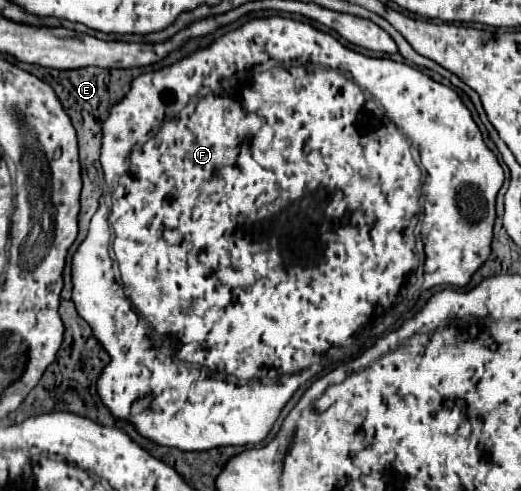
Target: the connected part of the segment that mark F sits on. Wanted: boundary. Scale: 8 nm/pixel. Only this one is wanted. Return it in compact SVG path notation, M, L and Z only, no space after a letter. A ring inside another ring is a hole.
M280 16L248 20L244 26L216 38L210 46L192 52L190 56L170 66L136 76L132 80L128 94L112 106L108 118L102 124L100 162L102 162L106 182L108 184L112 180L118 182L118 186L112 192L112 210L108 210L104 200L100 202L100 212L96 212L90 222L88 240L84 240L78 246L72 260L72 282L74 282L72 298L74 298L76 310L90 324L92 334L102 344L102 348L110 354L110 362L104 366L104 370L98 376L96 390L98 390L100 400L104 402L104 406L110 410L110 414L116 420L132 422L140 436L160 446L180 448L184 452L202 452L202 450L212 450L218 446L260 444L272 430L276 418L280 416L282 408L288 404L292 394L300 385L314 378L322 370L321 363L316 362L320 362L320 358L334 346L354 344L356 334L362 332L370 324L370 316L372 316L372 322L376 322L378 316L394 308L398 294L402 298L406 296L402 292L402 286L408 280L406 276L418 268L418 258L414 254L414 246L416 246L414 228L418 224L418 212L422 206L420 201L422 190L426 198L424 220L422 220L426 274L424 274L422 289L430 290L434 286L464 288L470 282L472 274L490 256L492 228L496 220L496 196L504 184L504 170L498 164L498 158L494 156L492 150L488 150L488 146L482 140L480 128L472 120L470 110L464 106L462 98L450 86L444 86L432 80L428 74L404 62L396 62L390 58L372 58L372 56L354 52L342 46L334 36L320 32L310 24L304 24L292 18L280 18ZM374 98L382 106L386 106L388 114L394 116L396 124L384 114L384 110L376 104ZM406 138L410 138L412 146L420 152L420 166L426 176L424 186L421 180L422 171L413 160L410 142ZM334 194L342 196L342 226L332 226L332 220L324 218L326 200L332 198ZM110 224L114 228L112 250L120 268L124 290L114 280L114 272L112 272ZM152 332L158 334L160 340L166 340L166 338L172 340L174 344L170 348L172 352L164 348L156 350L152 346Z

